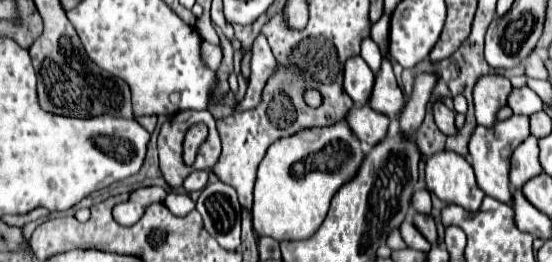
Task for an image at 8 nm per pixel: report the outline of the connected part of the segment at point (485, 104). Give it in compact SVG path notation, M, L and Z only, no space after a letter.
M481 76L475 90L475 116L477 124L485 128L493 128L497 122L497 112L507 106L507 96L511 94L513 86L503 76Z

